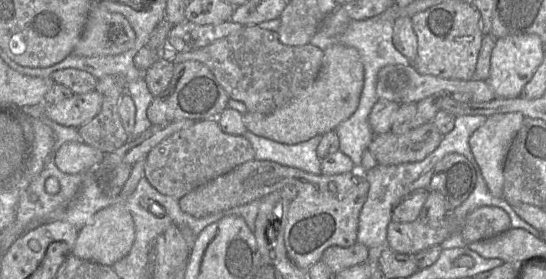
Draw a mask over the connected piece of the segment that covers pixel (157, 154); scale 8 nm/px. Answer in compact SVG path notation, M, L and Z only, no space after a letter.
M216 119L201 120L152 148L145 157L144 177L161 194L179 200L198 186L253 159L254 150L247 139L224 133Z

